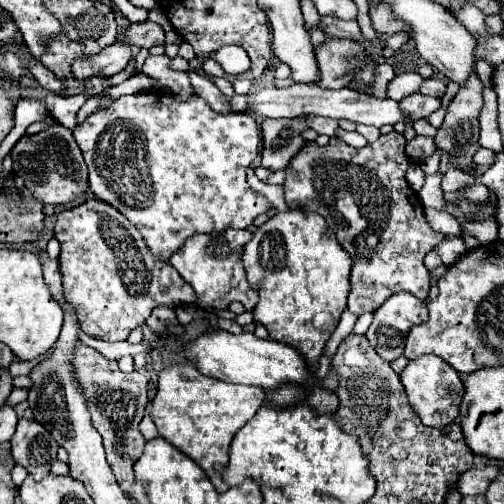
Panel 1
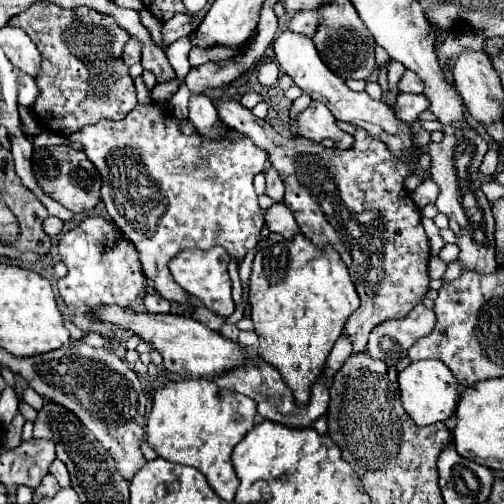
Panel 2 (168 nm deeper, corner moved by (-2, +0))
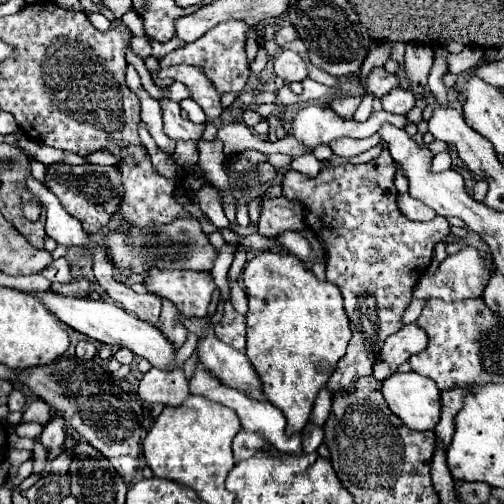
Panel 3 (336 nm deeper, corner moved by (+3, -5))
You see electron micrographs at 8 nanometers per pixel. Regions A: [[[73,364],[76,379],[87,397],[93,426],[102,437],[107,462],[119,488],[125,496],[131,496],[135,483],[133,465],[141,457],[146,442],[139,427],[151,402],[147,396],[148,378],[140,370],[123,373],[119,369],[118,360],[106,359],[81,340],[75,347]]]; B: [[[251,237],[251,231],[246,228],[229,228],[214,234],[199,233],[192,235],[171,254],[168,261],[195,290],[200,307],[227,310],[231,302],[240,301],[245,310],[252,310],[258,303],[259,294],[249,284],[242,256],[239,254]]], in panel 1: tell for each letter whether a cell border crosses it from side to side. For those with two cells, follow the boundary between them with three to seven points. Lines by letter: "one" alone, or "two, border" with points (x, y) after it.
A: one
B: one

